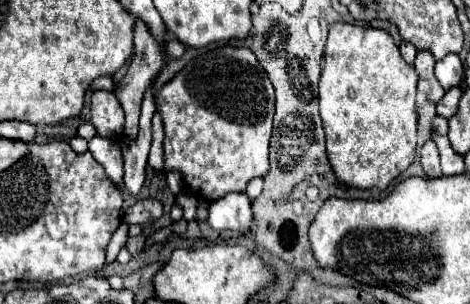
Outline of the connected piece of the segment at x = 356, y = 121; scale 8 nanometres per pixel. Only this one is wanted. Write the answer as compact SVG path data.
M338 22L330 26L320 76L320 116L326 132L328 162L336 178L354 188L388 188L416 154L416 70L408 66L386 30Z

